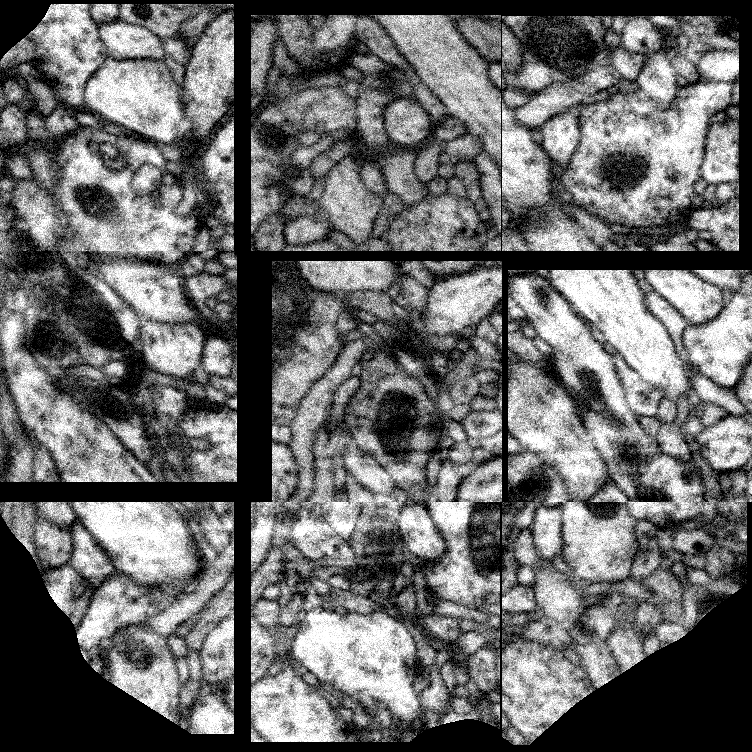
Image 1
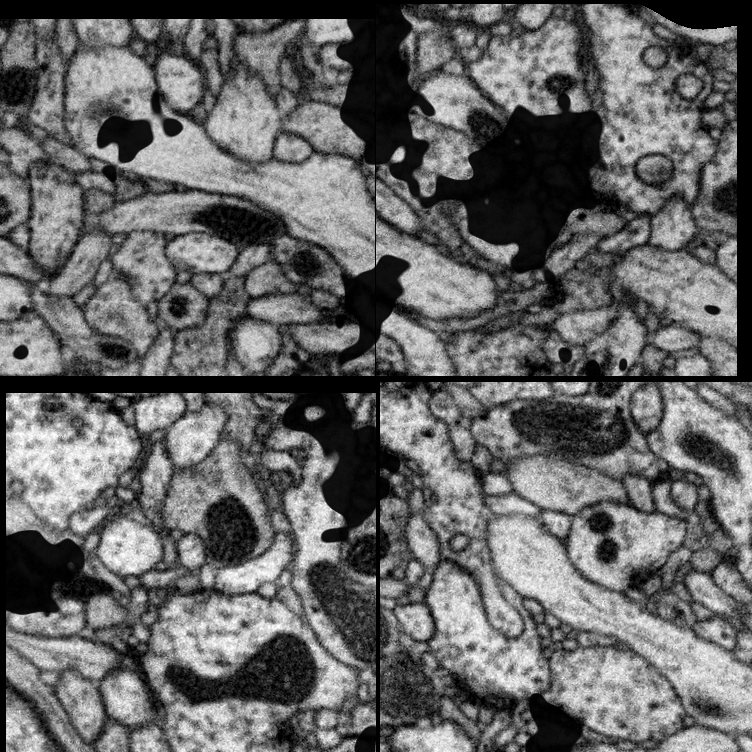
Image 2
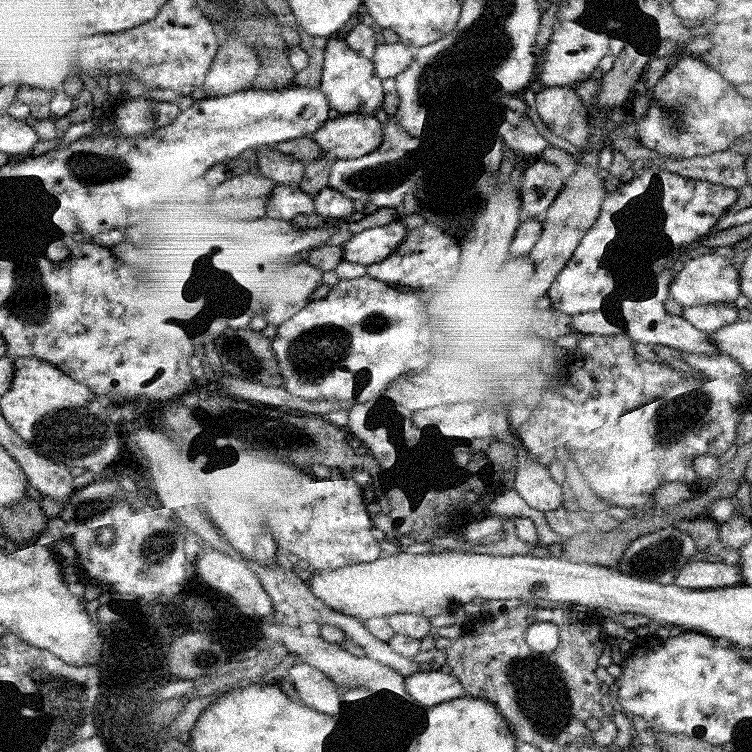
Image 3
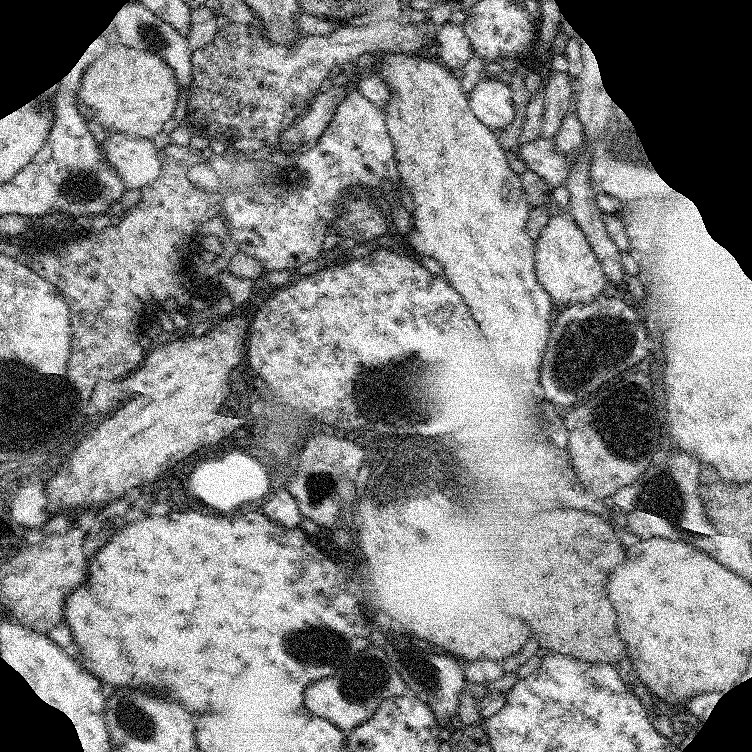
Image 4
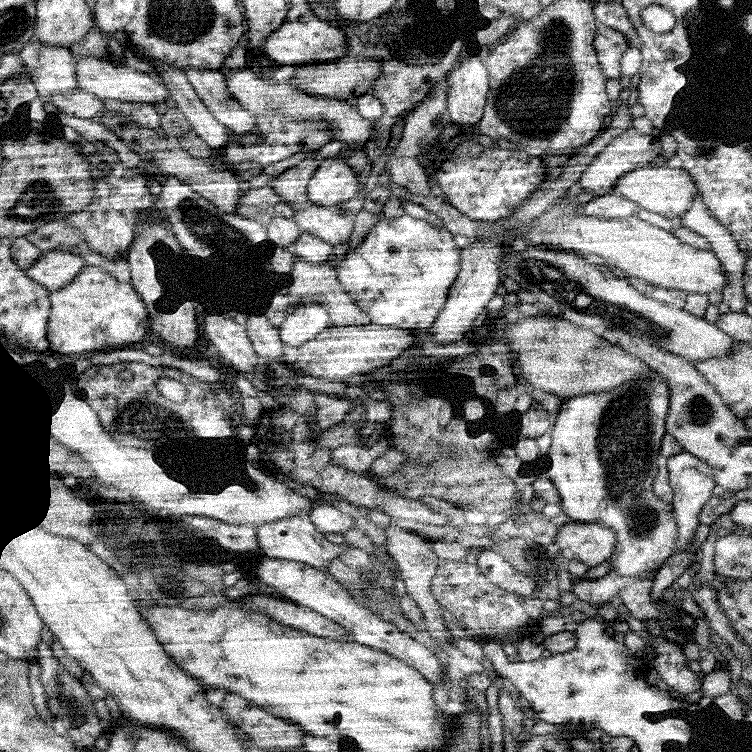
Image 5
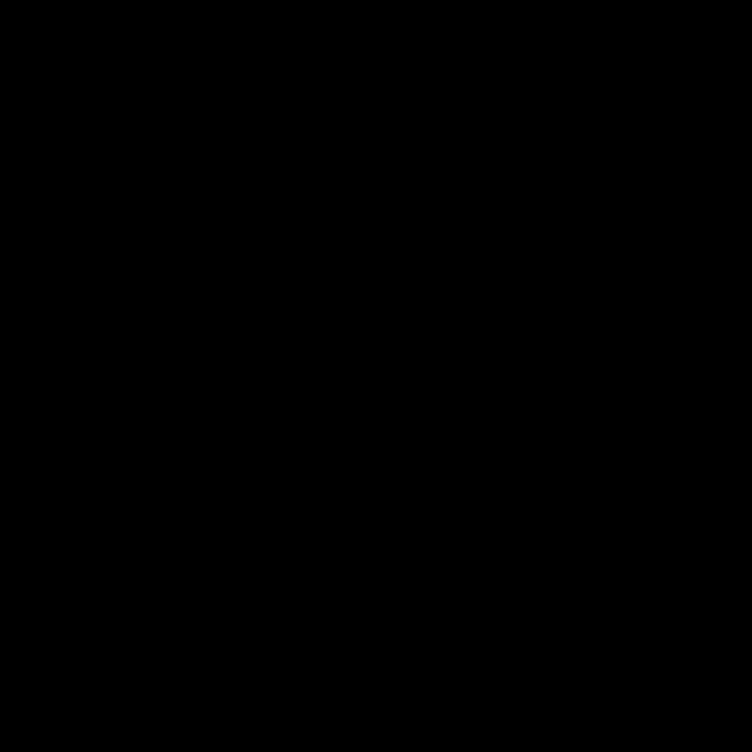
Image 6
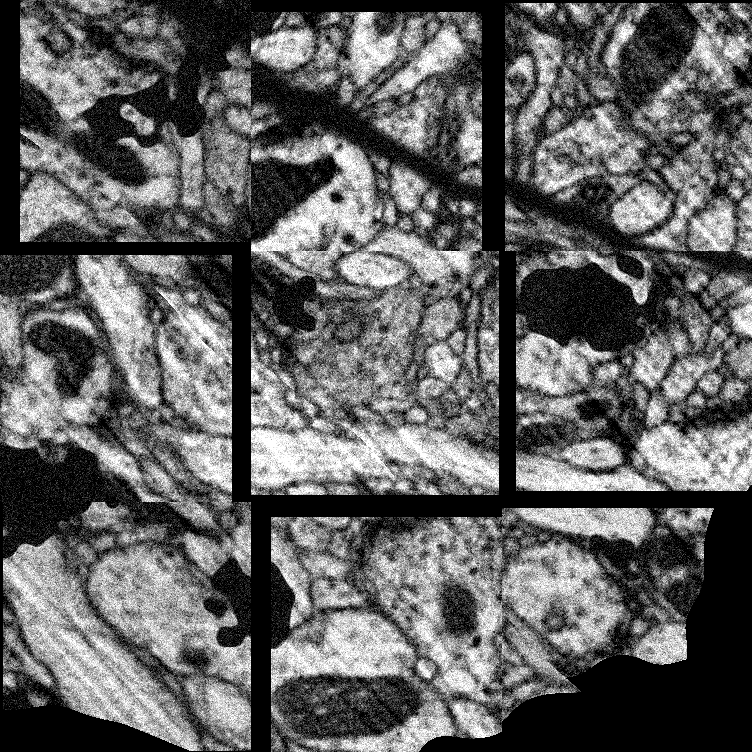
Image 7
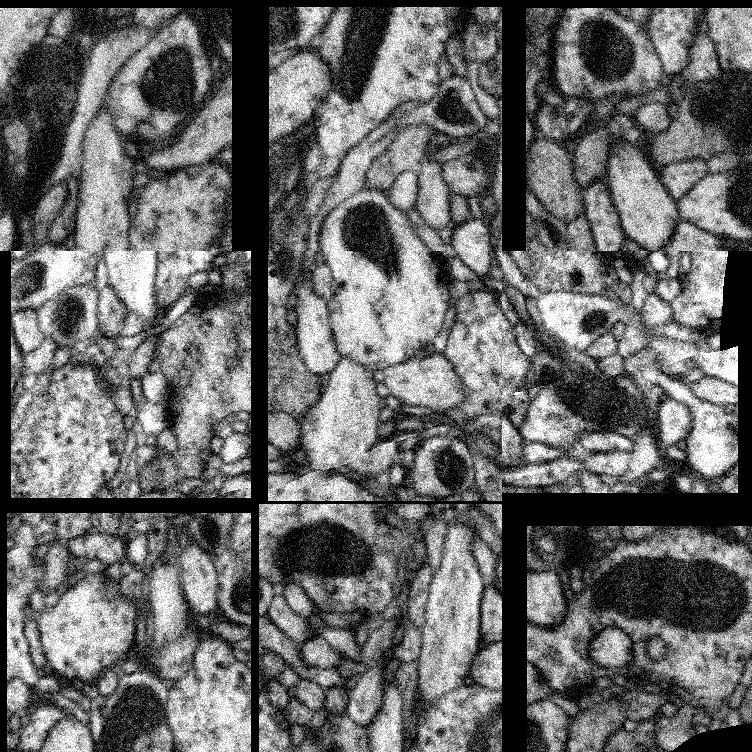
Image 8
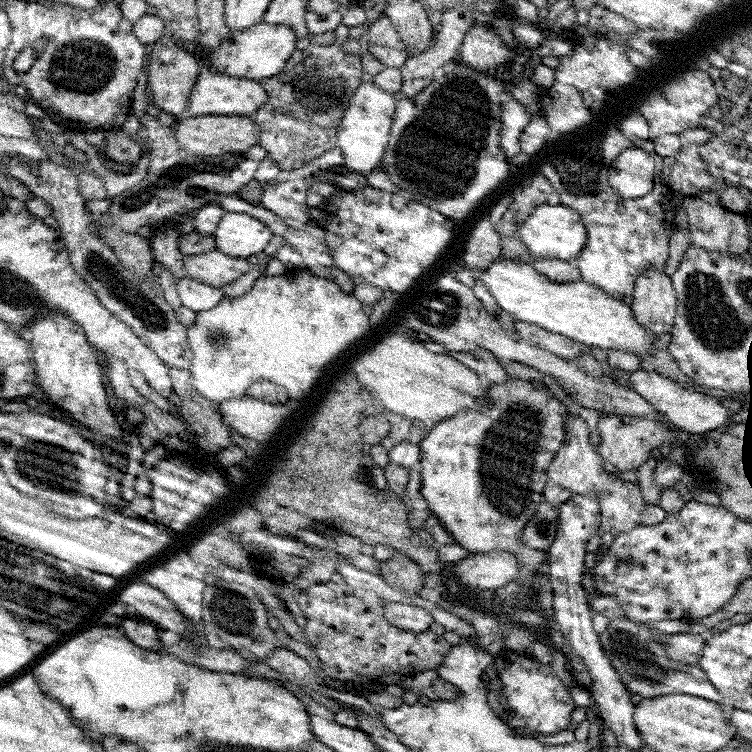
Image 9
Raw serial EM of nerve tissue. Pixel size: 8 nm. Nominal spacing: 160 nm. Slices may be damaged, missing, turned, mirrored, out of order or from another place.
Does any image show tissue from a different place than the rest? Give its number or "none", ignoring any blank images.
4

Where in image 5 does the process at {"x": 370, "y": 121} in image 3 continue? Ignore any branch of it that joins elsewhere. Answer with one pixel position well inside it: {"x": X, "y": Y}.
{"x": 305, "y": 40}

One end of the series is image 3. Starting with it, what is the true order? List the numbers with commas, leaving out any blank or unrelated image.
3, 7, 8, 9, 5, 1, 2

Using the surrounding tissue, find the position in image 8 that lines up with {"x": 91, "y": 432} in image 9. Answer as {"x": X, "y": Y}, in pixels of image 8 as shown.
{"x": 210, "y": 124}

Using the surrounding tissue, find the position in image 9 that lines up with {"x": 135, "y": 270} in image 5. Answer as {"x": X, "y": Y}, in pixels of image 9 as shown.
{"x": 30, "y": 315}

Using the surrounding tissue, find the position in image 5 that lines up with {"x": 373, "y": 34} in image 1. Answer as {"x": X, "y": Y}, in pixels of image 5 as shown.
{"x": 247, "y": 131}

